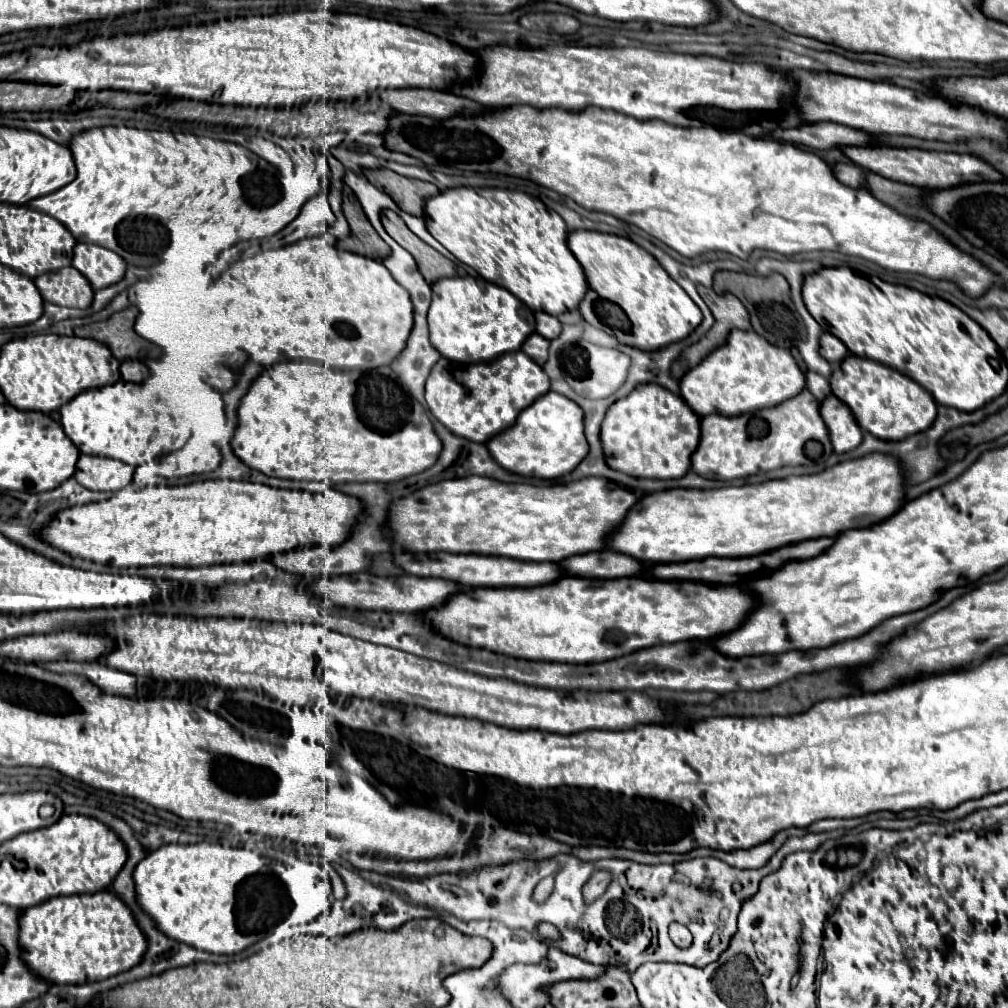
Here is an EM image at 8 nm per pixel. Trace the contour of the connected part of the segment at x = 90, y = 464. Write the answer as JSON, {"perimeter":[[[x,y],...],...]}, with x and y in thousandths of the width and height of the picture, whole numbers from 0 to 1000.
{"perimeter":[[[81,450],[75,460],[73,474],[87,486],[113,488],[123,484],[131,476],[133,464],[111,454]]]}

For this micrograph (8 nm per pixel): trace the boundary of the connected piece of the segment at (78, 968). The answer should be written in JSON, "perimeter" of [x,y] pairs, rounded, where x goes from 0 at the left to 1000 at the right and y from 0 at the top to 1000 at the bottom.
{"perimeter":[[[111,883],[95,887],[56,889],[44,897],[28,901],[20,911],[20,937],[28,944],[22,948],[24,954],[28,954],[32,964],[50,976],[83,976],[115,968],[133,960],[147,940],[145,927],[137,921],[131,903]]]}

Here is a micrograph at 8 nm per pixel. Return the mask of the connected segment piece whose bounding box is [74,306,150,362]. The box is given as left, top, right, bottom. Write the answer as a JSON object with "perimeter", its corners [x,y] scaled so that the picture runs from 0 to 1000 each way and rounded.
{"perimeter":[[[127,304],[125,308],[111,312],[103,319],[93,319],[93,321],[73,325],[73,331],[81,333],[81,335],[93,335],[97,339],[103,339],[119,359],[123,359],[127,355],[139,355],[137,353],[139,347],[141,347],[141,355],[143,355],[149,339],[145,339],[143,335],[139,335],[133,329],[131,323],[133,323],[135,313],[137,313],[137,306]]]}

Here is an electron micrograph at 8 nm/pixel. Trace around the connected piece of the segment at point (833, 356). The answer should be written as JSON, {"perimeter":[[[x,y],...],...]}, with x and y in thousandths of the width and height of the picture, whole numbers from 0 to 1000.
{"perimeter":[[[817,329],[815,335],[813,335],[813,351],[815,351],[817,357],[821,357],[825,361],[831,361],[833,357],[839,355],[841,345],[839,345],[839,341],[835,337],[825,333],[823,329]]]}

